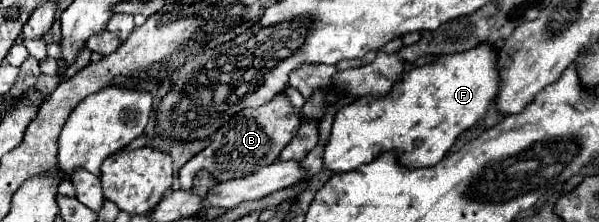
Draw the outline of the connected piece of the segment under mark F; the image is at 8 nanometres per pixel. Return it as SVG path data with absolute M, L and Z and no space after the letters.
M477 45L475 49L455 55L441 55L425 67L415 67L407 71L403 75L403 81L399 81L393 87L393 91L387 93L385 97L365 95L363 99L357 99L351 105L343 105L335 115L329 141L325 143L323 149L323 167L329 169L331 173L345 173L357 169L359 165L387 151L395 151L399 165L407 169L433 167L451 149L455 137L459 137L473 123L483 119L487 105L495 99L499 89L499 71L495 67L495 61L497 53L489 45Z

